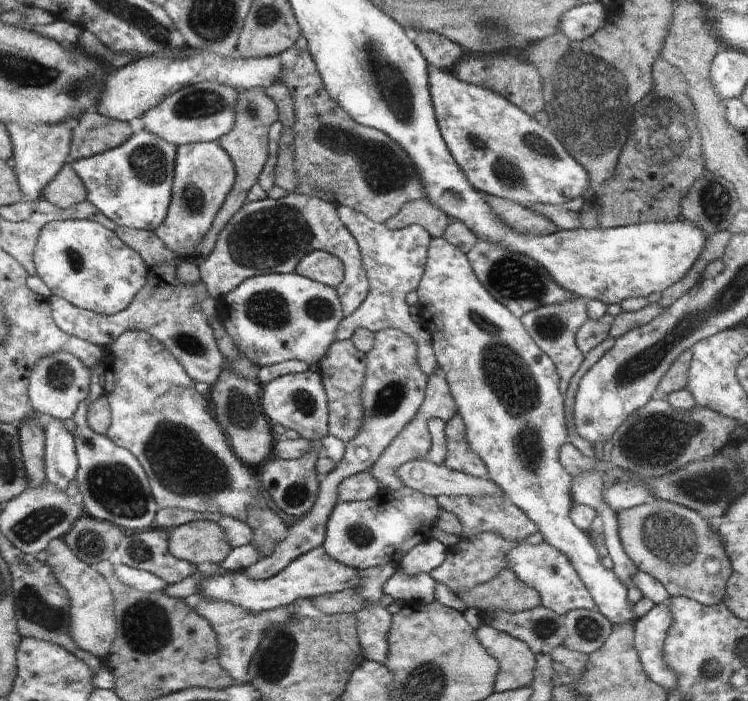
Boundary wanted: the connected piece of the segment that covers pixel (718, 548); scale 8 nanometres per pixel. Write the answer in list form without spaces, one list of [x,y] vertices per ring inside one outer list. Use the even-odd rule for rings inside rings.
[[[654,499],[616,513],[618,535],[624,553],[643,571],[662,584],[671,597],[685,597],[709,606],[722,602],[730,562],[716,529],[684,506]]]

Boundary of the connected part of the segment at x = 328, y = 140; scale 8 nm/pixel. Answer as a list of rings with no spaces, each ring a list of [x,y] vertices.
[[[291,47],[279,55],[281,82],[290,92],[294,118],[294,166],[300,176],[298,194],[316,196],[385,223],[410,200],[426,198],[418,170],[404,148],[377,129],[356,123],[330,99],[309,51]]]

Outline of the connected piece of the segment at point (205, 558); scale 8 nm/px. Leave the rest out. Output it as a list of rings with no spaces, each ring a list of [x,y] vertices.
[[[191,521],[168,530],[167,548],[171,556],[196,566],[203,563],[222,563],[232,550],[223,531],[211,521]]]

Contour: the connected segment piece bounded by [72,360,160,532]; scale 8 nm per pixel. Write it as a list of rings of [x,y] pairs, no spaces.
[[[102,360],[97,366],[91,368],[91,386],[89,398],[78,406],[74,414],[77,424],[73,434],[79,468],[75,479],[81,489],[84,510],[90,517],[109,521],[124,531],[136,532],[148,530],[154,525],[155,515],[160,509],[152,497],[148,478],[142,466],[134,456],[124,448],[113,444],[107,435],[98,435],[87,424],[87,405],[103,394],[103,366]]]

